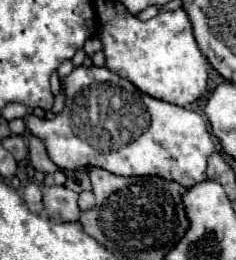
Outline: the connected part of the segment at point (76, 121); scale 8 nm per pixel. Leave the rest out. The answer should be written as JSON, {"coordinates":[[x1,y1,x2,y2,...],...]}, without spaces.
{"coordinates":[[77,66,61,80,61,88,65,92,63,112,55,120,41,124,41,140,45,142,47,154,61,170,99,166,117,176,161,176,185,188,205,180,205,166,207,158,213,154,213,142,207,122,195,110,151,98,105,66]]}

